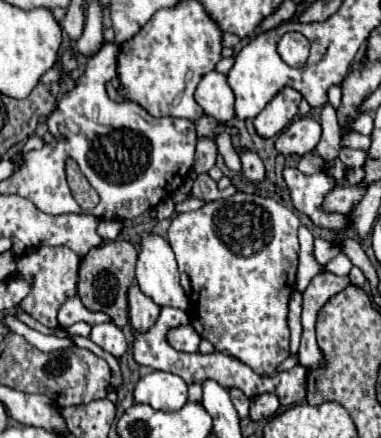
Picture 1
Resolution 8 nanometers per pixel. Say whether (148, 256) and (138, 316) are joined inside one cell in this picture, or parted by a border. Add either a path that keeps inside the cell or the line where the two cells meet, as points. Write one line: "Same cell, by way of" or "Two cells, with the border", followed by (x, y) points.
Two cells, with the border (135, 282), (139, 285), (141, 292), (143, 292), (145, 296), (151, 298), (153, 302), (156, 302), (157, 306), (160, 306), (162, 309)

